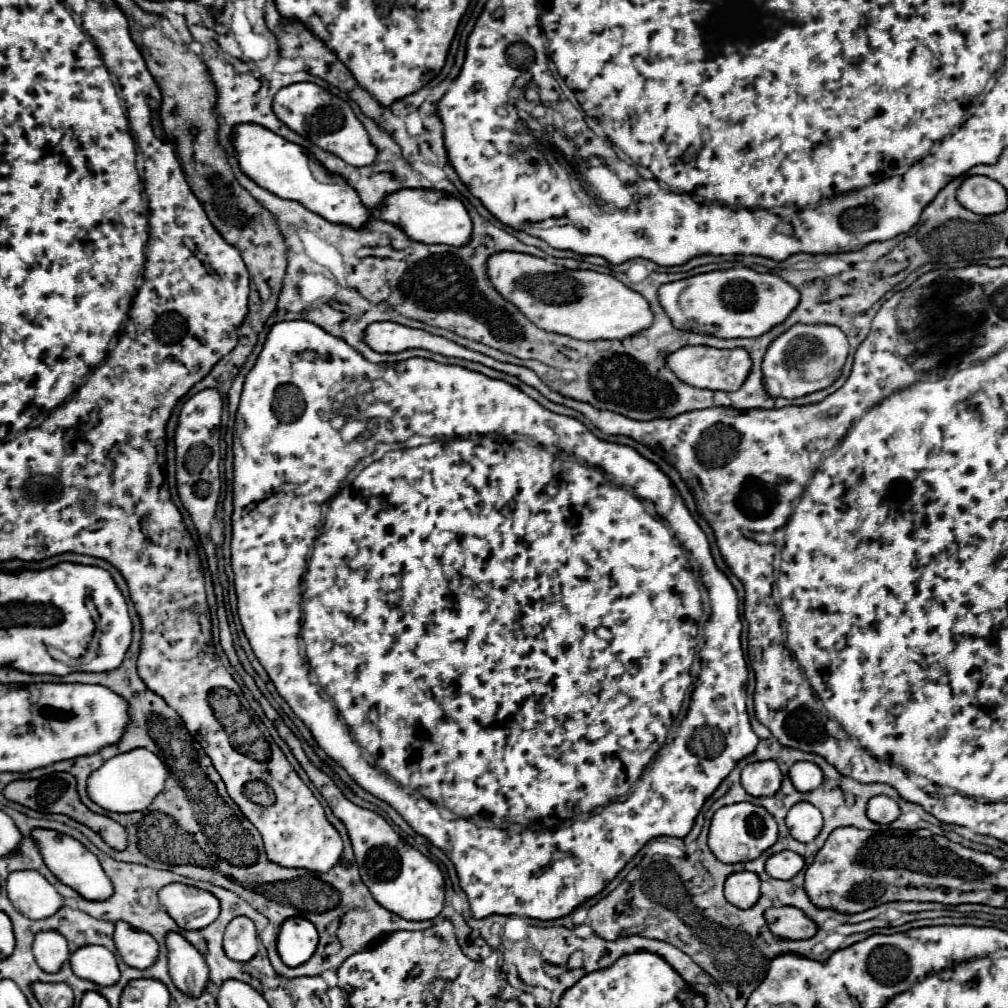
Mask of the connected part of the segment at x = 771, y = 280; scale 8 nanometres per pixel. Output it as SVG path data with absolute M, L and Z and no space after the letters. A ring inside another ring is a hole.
M751 268L716 270L697 274L659 288L659 304L679 330L717 338L753 338L783 322L799 304L799 290L775 274L759 274Z

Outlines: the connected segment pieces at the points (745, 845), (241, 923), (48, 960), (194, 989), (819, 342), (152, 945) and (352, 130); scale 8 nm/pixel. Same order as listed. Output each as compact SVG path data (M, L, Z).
M749 802L723 806L721 810L715 812L715 816L711 820L709 848L715 854L715 858L725 864L739 864L739 862L757 860L775 842L777 842L777 822L761 806L755 806Z
M237 916L225 928L223 950L231 960L247 962L257 954L257 932L253 920L247 916Z
M41 930L33 940L33 956L45 972L55 972L69 960L67 940L55 930Z
M167 932L165 944L169 950L169 976L173 984L185 994L199 996L209 982L209 968L205 958L179 932Z
M795 324L775 338L761 362L763 384L773 398L799 398L831 386L845 364L849 344L841 328L831 324Z
M127 922L115 924L113 940L115 940L117 952L123 958L123 962L133 968L147 968L157 958L159 946L155 938L143 930L135 930Z
M299 82L299 84L281 88L273 98L273 112L293 132L311 140L325 152L339 156L341 160L345 160L351 166L367 166L377 156L377 150L373 148L363 124L357 120L351 106L345 100L333 96L331 92L323 90L317 84Z

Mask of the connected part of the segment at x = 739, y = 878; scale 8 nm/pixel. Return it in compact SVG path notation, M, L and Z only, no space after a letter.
M753 872L731 874L725 882L725 898L737 908L753 908L761 898L761 880Z

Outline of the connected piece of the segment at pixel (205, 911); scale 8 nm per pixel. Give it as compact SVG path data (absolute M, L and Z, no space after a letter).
M169 884L163 890L159 890L159 902L167 908L169 916L185 930L201 930L209 926L219 916L219 906L221 906L219 900L211 892L199 890L193 886L185 886L185 884Z

